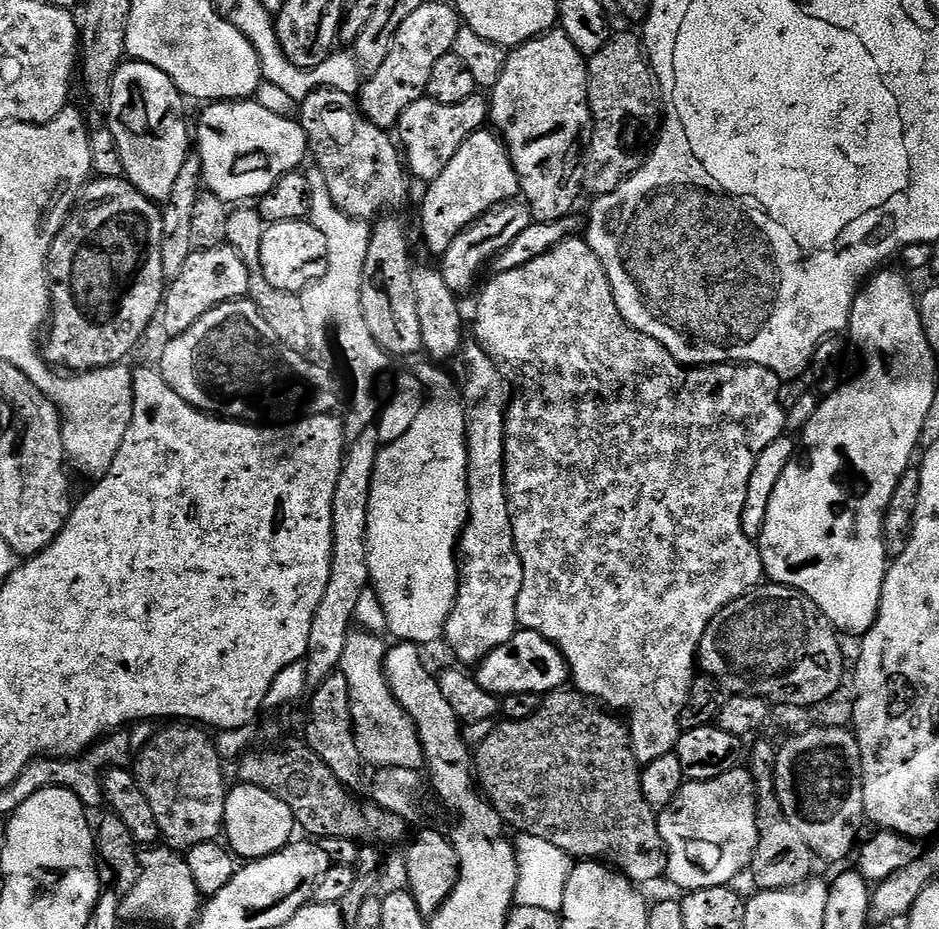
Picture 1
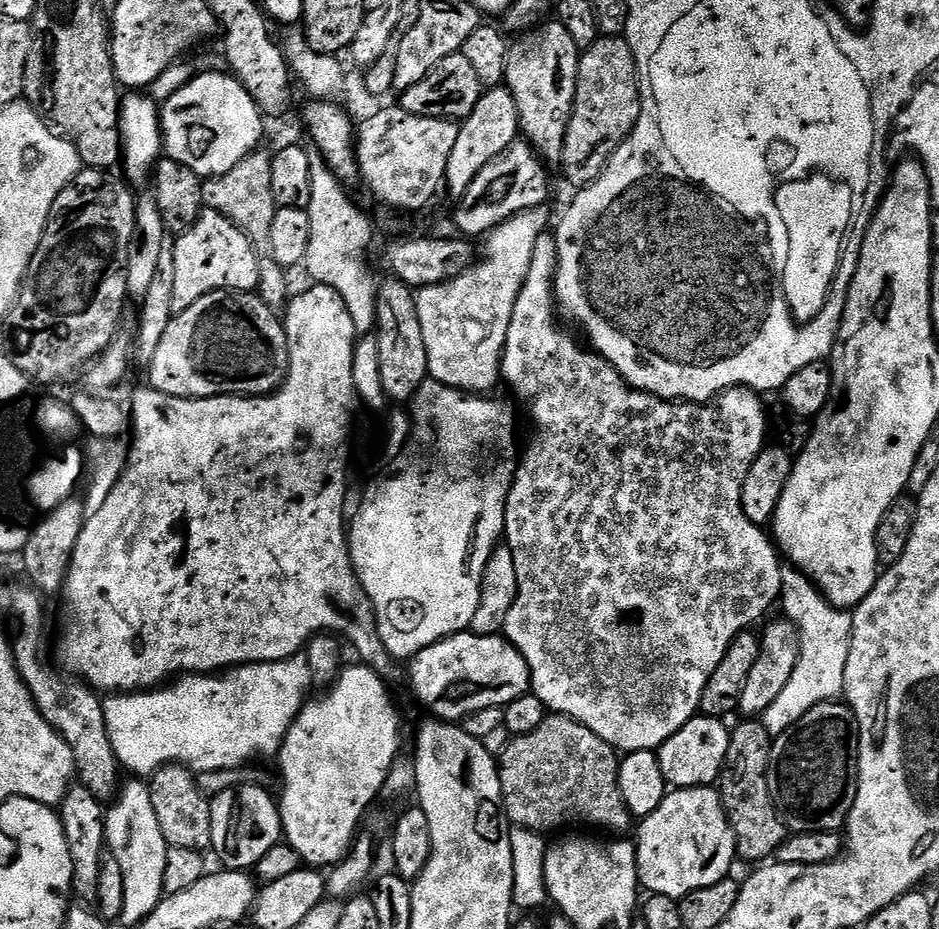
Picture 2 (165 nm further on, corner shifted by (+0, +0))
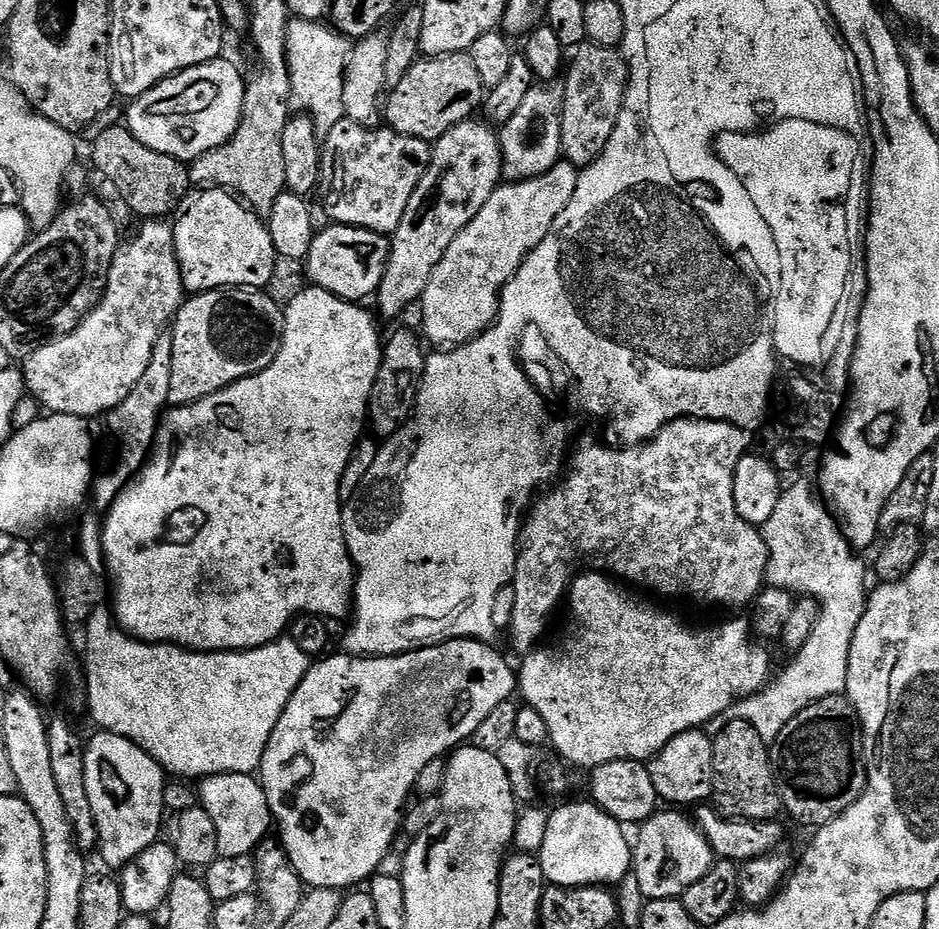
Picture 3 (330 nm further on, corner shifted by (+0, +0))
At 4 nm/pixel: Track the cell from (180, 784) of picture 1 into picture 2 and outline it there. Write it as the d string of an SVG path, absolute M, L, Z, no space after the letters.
M165 764L151 777L148 797L153 800L154 813L157 814L158 825L162 828L169 848L185 848L198 853L203 853L204 848L212 848L212 805L198 790L192 769L182 764Z

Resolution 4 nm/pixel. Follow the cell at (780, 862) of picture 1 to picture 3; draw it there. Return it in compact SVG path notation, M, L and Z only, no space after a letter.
M730 722L712 741L714 770L712 771L711 803L716 811L732 820L774 820L781 815L782 805L772 773L769 745L758 738L758 730L750 722Z

